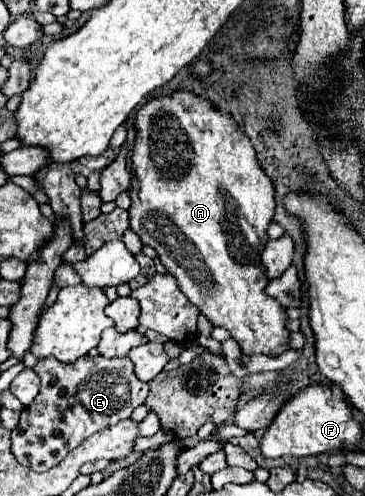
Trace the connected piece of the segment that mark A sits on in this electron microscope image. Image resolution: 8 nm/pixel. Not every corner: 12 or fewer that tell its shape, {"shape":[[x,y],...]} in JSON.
{"shape":[[175,92],[135,118],[131,230],[241,354],[289,350],[249,138]]}

